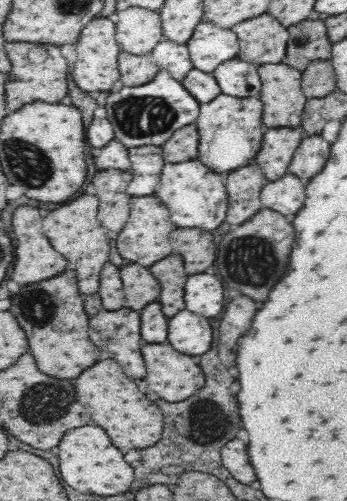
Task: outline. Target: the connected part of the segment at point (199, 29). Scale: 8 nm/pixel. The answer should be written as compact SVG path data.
M200 23L194 28L192 37L187 41L190 59L194 69L212 73L220 64L238 55L238 37L230 29L220 29L212 23Z

